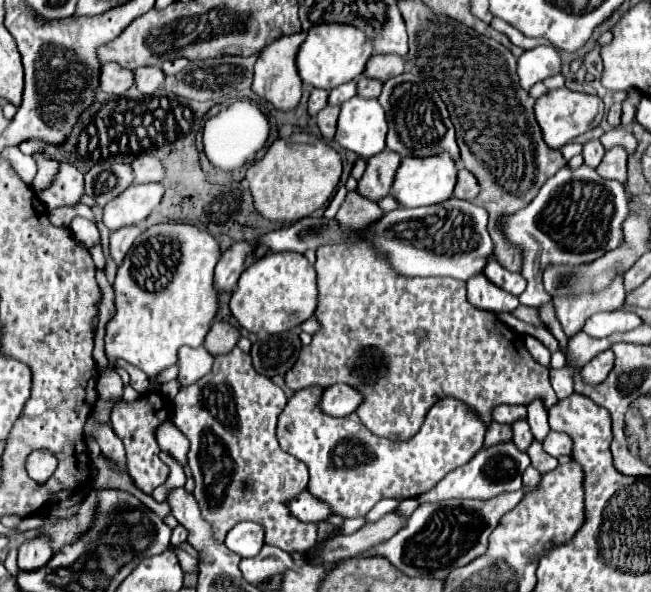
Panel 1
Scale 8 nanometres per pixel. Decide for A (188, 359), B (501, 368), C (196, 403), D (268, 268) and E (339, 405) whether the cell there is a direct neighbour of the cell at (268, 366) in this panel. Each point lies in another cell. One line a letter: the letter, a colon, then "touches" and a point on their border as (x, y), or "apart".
A: apart
B: touches (295, 360)
C: touches (255, 368)
D: touches (279, 333)
E: apart

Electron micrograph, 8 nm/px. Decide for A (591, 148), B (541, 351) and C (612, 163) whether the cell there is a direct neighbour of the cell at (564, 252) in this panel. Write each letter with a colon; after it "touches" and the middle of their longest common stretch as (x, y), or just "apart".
A: touches (589, 165)
B: apart
C: touches (608, 177)

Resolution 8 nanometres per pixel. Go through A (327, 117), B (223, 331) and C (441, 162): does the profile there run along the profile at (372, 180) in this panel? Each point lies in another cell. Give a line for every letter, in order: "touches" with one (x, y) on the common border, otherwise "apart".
A: apart
B: apart
C: touches (393, 176)

